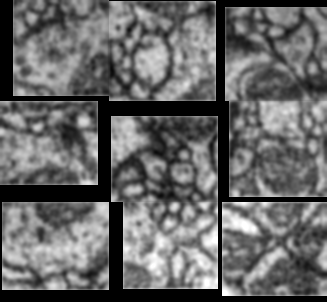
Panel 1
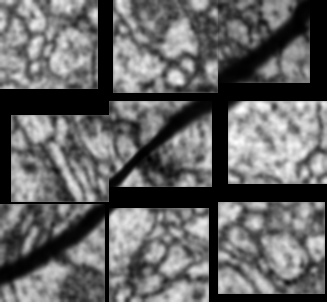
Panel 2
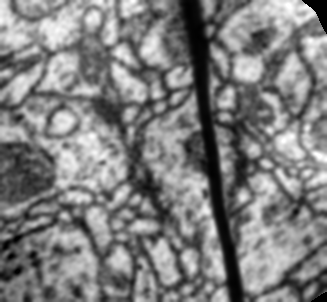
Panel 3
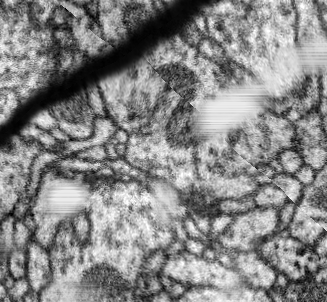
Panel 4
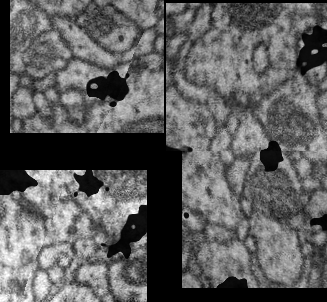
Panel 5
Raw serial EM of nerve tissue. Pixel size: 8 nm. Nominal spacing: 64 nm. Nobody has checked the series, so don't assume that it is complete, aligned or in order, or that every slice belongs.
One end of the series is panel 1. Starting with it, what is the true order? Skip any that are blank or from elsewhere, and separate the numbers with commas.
1, 5, 3, 4, 2

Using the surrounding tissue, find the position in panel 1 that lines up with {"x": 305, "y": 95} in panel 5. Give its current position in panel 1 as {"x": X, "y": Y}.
{"x": 151, "y": 24}

